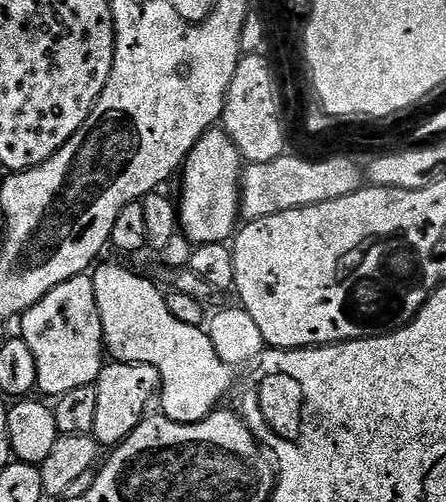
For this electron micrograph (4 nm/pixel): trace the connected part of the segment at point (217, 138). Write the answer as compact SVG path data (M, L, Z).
M222 128L210 129L194 145L184 162L181 199L177 205L182 234L192 244L225 243L235 235L241 219L242 170L242 157Z

